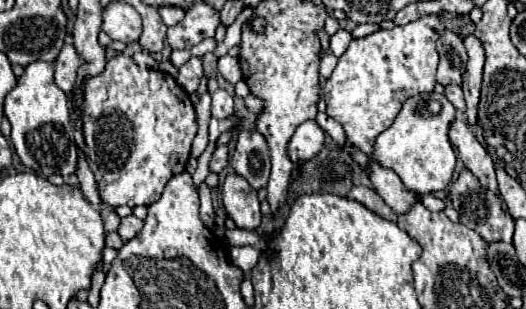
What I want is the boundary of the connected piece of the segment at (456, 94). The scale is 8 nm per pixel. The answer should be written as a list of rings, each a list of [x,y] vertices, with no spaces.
[[[449,84],[449,86],[445,86],[445,96],[447,96],[447,100],[449,100],[449,102],[459,110],[459,112],[465,110],[463,90],[461,90],[457,84]]]

